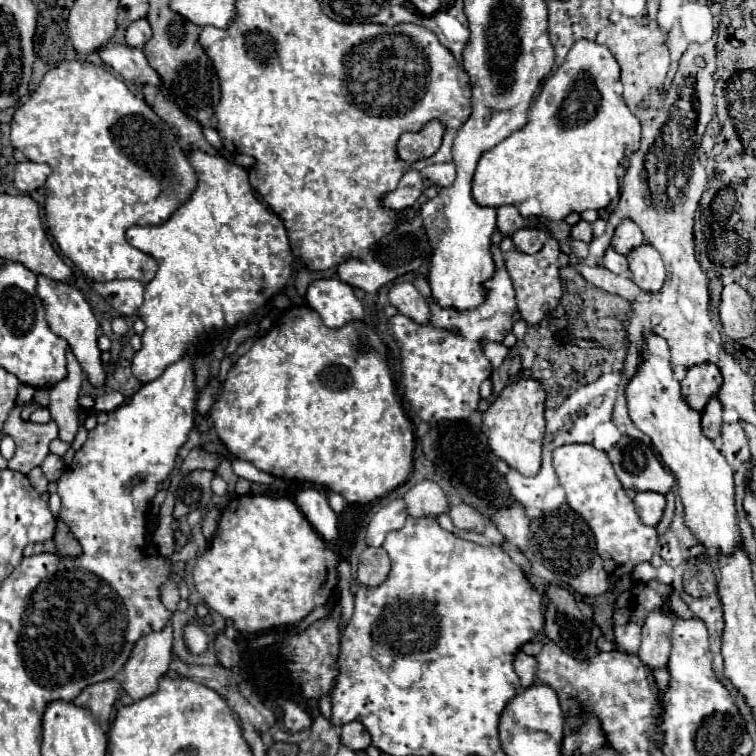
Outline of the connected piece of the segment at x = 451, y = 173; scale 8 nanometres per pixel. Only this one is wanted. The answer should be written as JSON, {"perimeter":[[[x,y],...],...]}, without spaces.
{"perimeter":[[[453,161],[435,163],[435,165],[425,167],[421,173],[425,179],[429,179],[431,183],[435,183],[439,187],[451,187],[455,181],[455,163]]]}

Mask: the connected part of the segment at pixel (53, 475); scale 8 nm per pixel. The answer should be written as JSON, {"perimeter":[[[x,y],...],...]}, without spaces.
{"perimeter":[[[49,453],[47,459],[41,463],[41,469],[43,469],[47,481],[57,481],[59,475],[63,473],[65,465],[63,465],[63,461],[61,461],[57,455],[51,455],[51,453]]]}

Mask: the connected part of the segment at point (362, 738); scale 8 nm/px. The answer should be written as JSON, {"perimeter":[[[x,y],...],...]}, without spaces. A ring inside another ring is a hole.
{"perimeter":[[[353,721],[341,727],[341,741],[355,751],[365,751],[371,745],[371,735],[361,723]]]}

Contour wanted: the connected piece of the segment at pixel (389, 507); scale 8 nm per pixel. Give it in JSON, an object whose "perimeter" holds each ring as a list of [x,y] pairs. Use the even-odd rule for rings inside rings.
{"perimeter":[[[395,499],[379,509],[379,513],[371,519],[367,527],[367,543],[373,547],[381,547],[387,531],[401,529],[405,525],[405,519],[409,517],[407,505],[403,499]]]}

